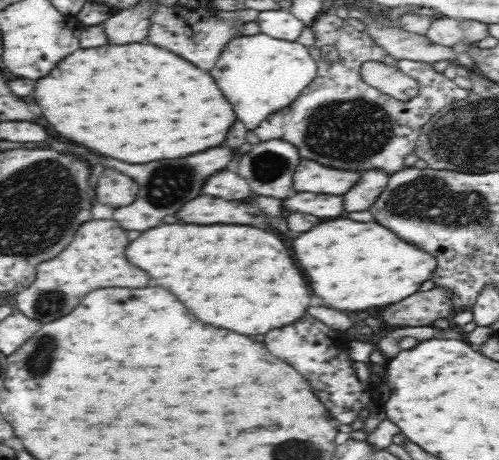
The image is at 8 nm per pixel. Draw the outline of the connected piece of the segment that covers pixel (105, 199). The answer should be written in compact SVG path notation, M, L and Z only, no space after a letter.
M104 170L102 176L98 178L96 198L100 204L120 208L134 202L136 196L138 196L138 184L116 170Z

